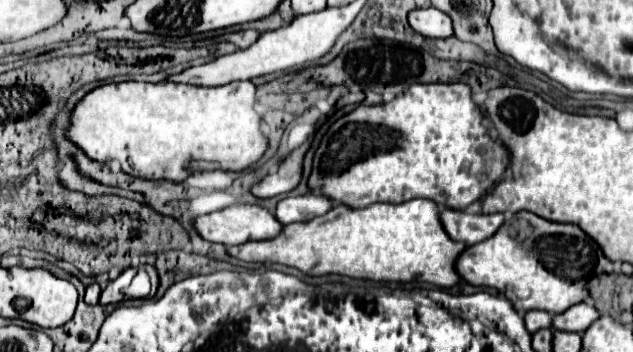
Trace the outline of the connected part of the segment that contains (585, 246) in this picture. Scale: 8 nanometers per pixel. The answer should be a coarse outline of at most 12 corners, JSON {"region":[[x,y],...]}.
{"region":[[520,210],[456,270],[518,310],[566,312],[614,262]]}

